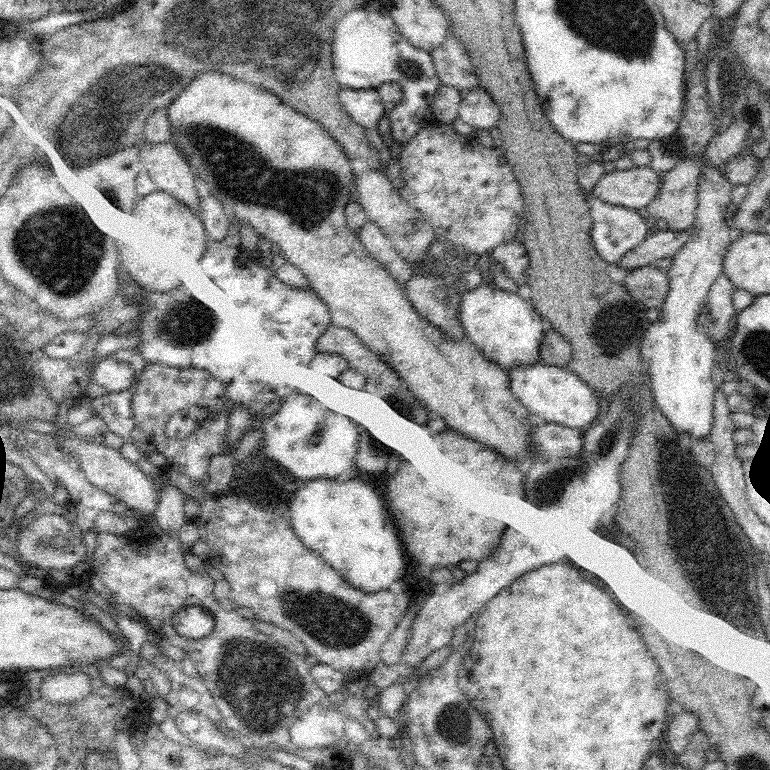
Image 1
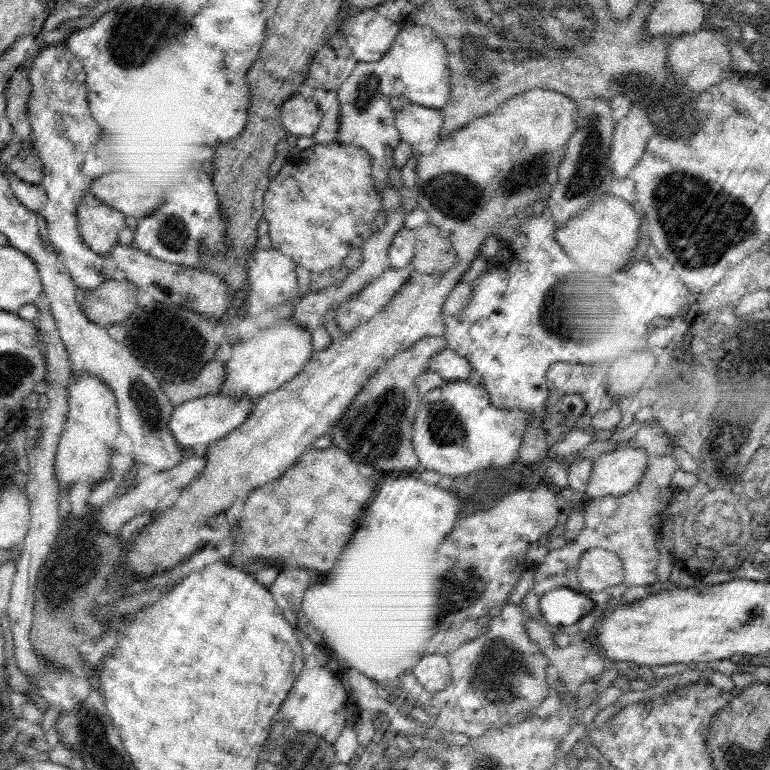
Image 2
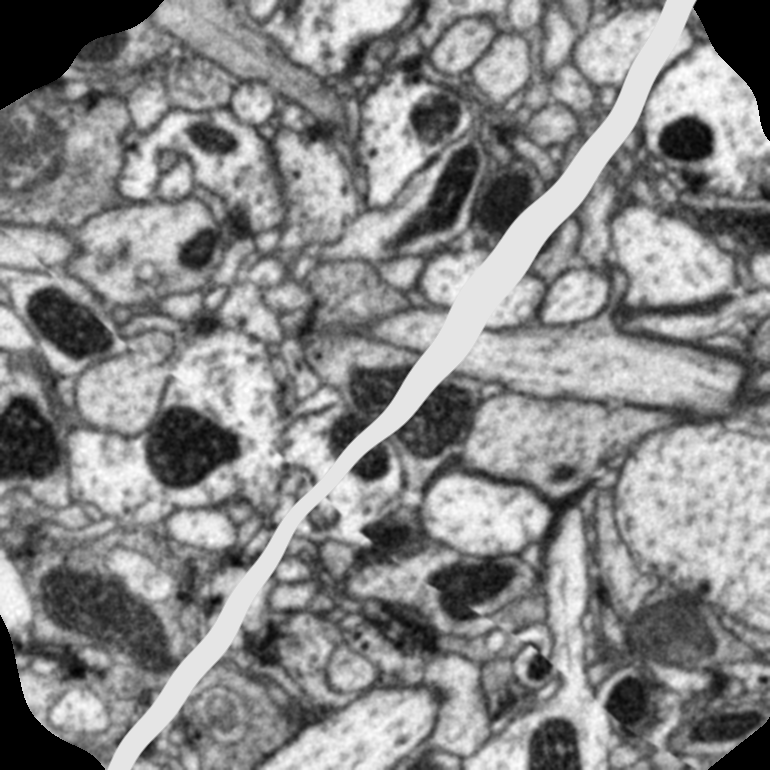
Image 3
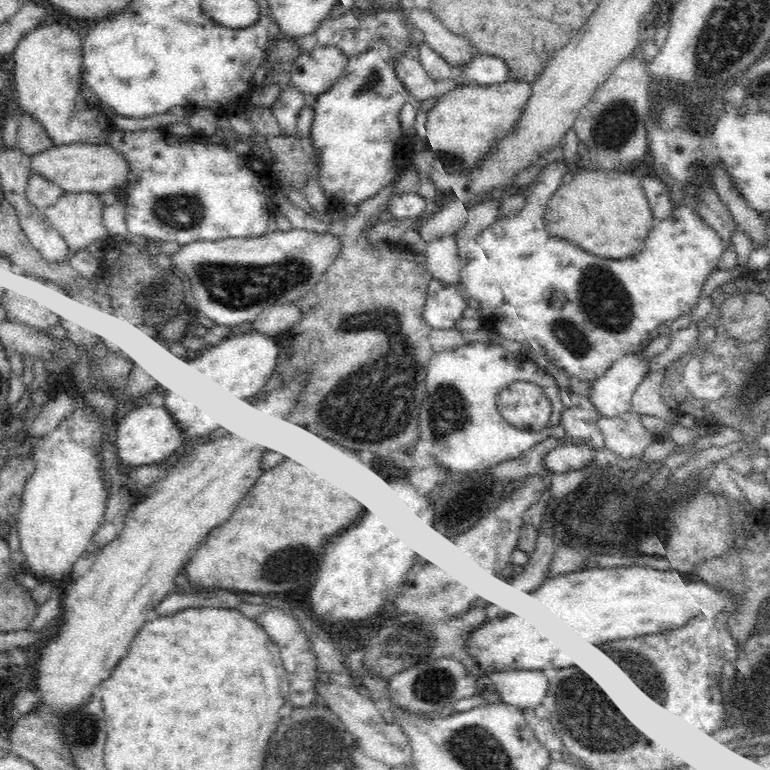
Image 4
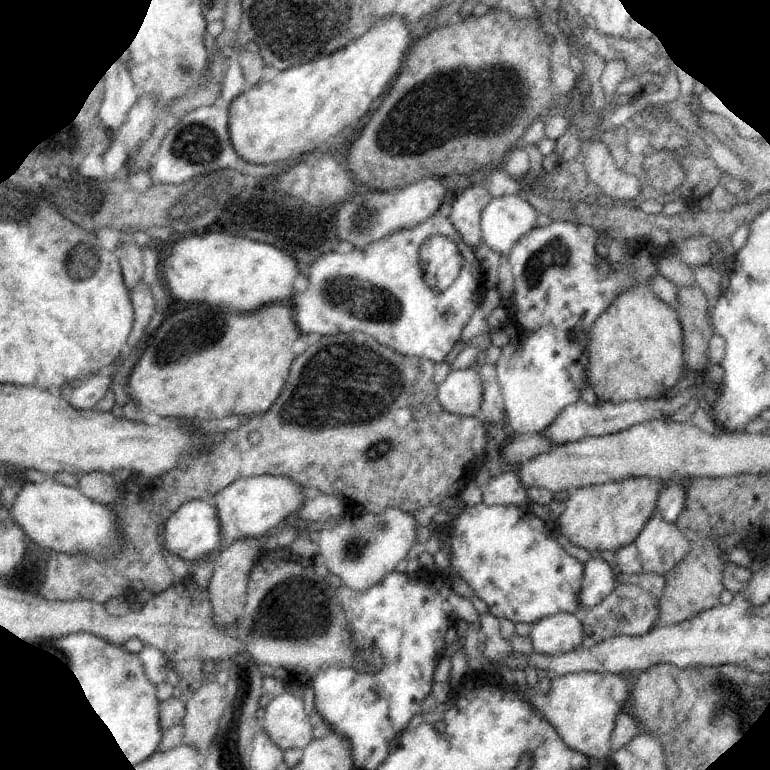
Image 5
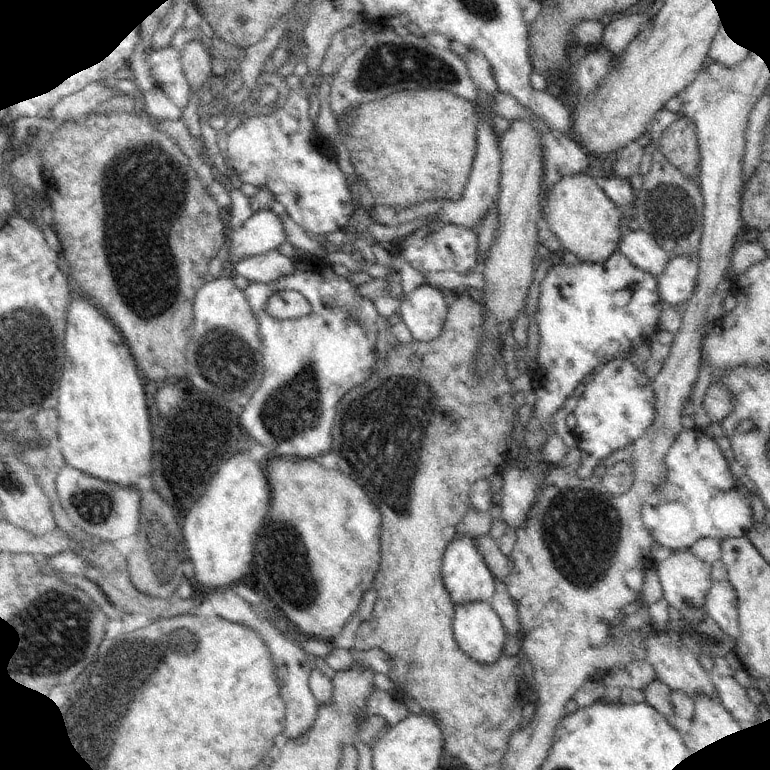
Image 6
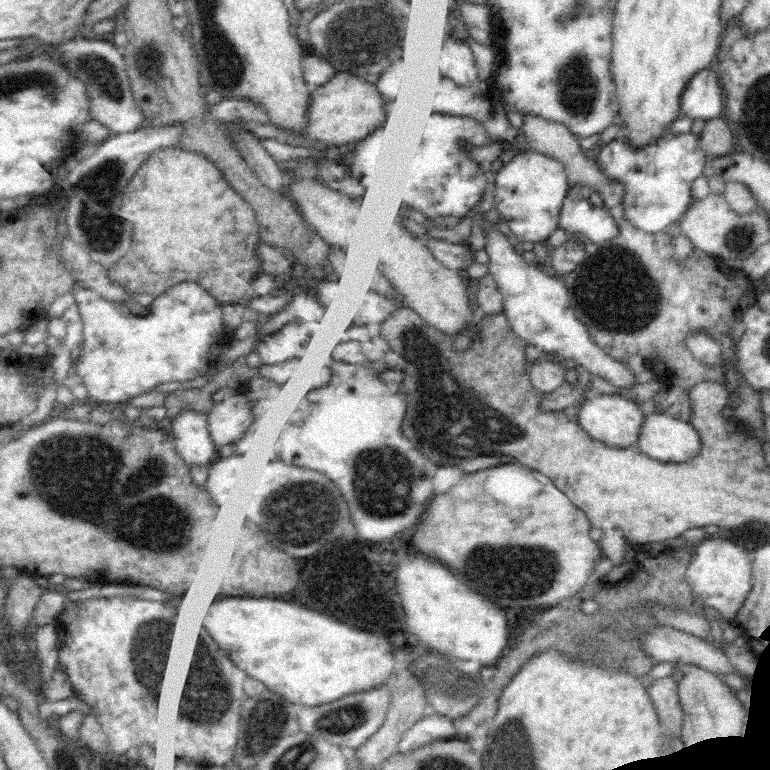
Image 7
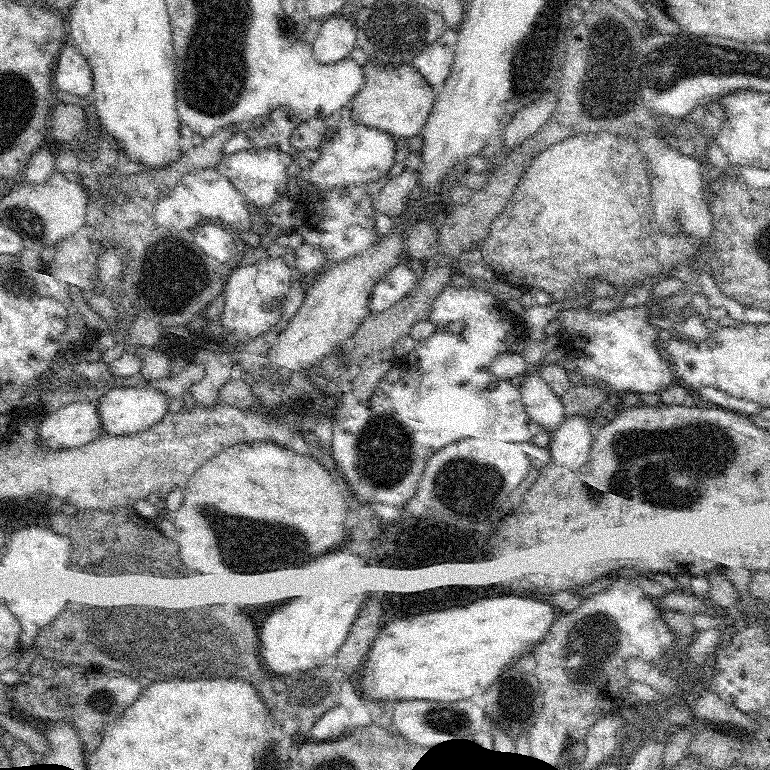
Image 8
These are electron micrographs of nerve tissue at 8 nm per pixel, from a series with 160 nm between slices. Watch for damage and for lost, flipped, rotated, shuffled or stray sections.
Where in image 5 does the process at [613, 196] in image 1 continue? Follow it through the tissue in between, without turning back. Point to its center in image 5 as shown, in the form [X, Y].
[327, 760]

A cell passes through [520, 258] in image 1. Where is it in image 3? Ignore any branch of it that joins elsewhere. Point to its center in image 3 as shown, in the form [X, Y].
[406, 121]

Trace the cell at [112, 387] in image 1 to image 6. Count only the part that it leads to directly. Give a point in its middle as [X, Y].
[263, 233]

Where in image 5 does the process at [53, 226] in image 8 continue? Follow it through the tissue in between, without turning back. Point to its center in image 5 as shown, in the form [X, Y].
[287, 725]

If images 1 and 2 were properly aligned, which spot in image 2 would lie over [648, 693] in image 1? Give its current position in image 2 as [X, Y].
[110, 678]

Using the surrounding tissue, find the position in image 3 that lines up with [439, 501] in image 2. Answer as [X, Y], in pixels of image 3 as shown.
[417, 512]

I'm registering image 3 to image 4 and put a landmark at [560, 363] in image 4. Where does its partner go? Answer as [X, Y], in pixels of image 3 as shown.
[253, 476]

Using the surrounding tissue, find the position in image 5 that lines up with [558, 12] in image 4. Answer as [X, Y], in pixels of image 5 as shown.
[750, 510]

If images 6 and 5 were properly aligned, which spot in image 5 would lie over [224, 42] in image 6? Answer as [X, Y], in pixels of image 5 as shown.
[670, 134]

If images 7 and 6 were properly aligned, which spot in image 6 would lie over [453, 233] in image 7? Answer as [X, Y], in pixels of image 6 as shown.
[546, 354]

